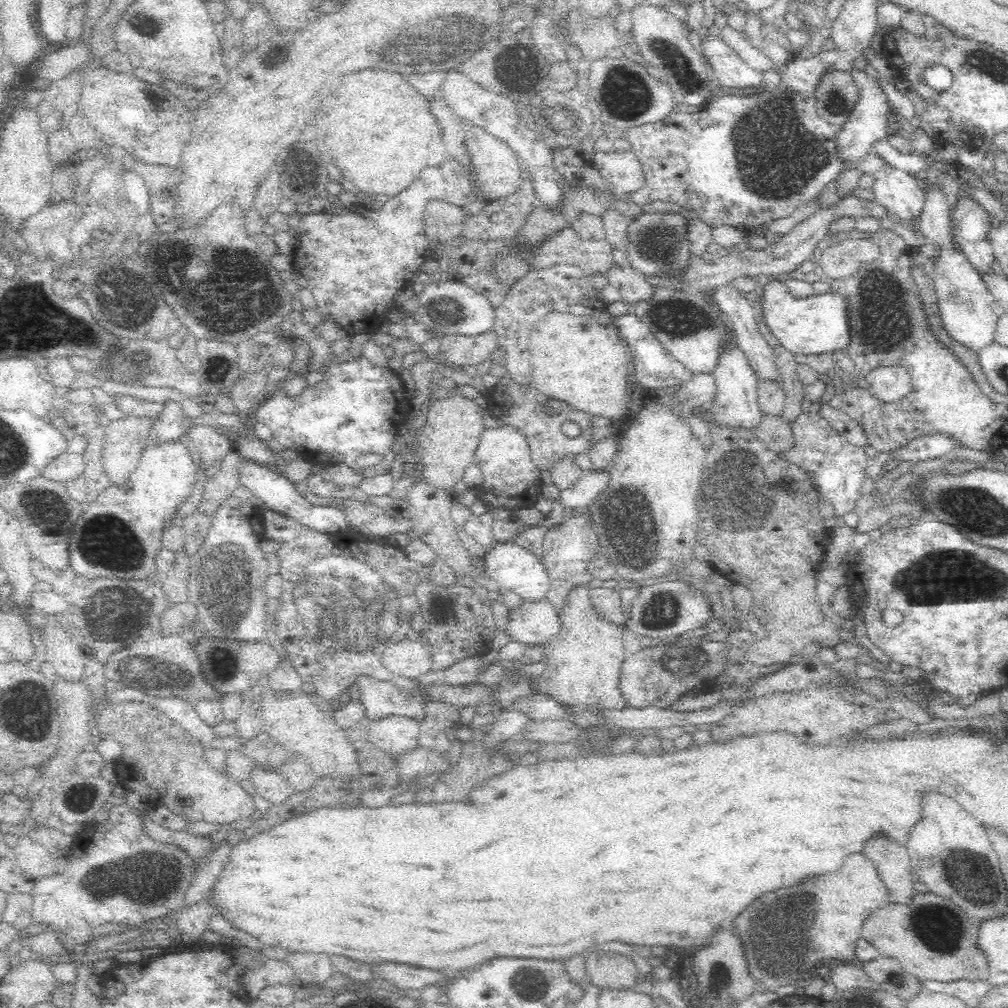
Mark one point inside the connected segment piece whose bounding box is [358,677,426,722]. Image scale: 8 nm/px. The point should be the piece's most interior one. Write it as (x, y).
(381, 699)

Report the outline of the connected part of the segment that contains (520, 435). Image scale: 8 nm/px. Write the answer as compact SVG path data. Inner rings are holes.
M500 426L490 428L482 434L478 452L476 452L476 464L484 470L484 484L482 484L482 498L486 505L494 510L513 510L533 506L538 499L539 489L542 486L540 480L541 468L532 460L528 437L522 430Z

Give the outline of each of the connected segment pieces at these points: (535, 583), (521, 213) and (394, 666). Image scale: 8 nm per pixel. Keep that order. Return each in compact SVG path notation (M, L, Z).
M512 540L494 543L480 563L485 570L486 577L494 582L494 584L502 586L504 590L512 590L514 594L522 596L524 600L538 602L542 598L546 598L546 594L548 594L548 590L551 588L551 581L543 562L535 554L532 554L532 552Z
M518 188L508 198L500 198L476 214L476 220L464 218L464 240L498 240L502 236L514 236L526 223L526 214L537 196Z
M406 638L386 648L388 650L384 652L381 662L392 674L414 680L432 671L430 649L425 643Z

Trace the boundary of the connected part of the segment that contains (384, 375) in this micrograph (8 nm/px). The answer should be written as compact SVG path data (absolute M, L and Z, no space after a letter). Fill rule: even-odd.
M363 355L349 362L337 362L325 369L323 379L314 385L306 385L300 394L290 395L282 387L281 378L273 383L255 403L247 416L247 422L260 422L271 428L276 440L283 442L288 449L298 451L312 464L344 463L353 468L362 477L375 477L395 470L396 452L394 439L398 427L404 424L406 415L412 412L411 396L401 376L390 367L374 366ZM362 454L380 454L384 457L382 464L362 468L358 466L358 458Z

